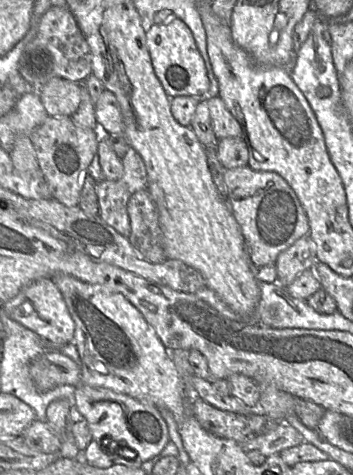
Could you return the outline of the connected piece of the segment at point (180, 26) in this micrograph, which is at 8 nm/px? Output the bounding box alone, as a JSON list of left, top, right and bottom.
[146,18,210,99]

